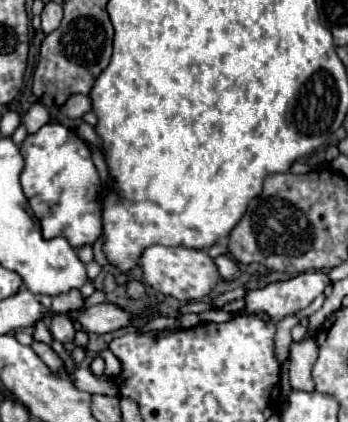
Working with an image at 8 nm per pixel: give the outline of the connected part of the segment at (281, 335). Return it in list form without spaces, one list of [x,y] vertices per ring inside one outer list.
[[[320,295],[308,309],[302,309],[302,311],[298,311],[298,313],[294,313],[294,315],[288,315],[288,317],[284,317],[282,321],[278,321],[278,325],[276,325],[276,335],[274,335],[274,355],[276,355],[278,363],[280,363],[280,367],[282,367],[284,361],[288,359],[288,349],[290,349],[290,343],[292,343],[290,329],[292,329],[296,323],[300,323],[300,319],[304,319],[304,317],[308,317],[310,313],[314,313],[316,309],[320,309],[322,303],[324,303],[324,295]]]

